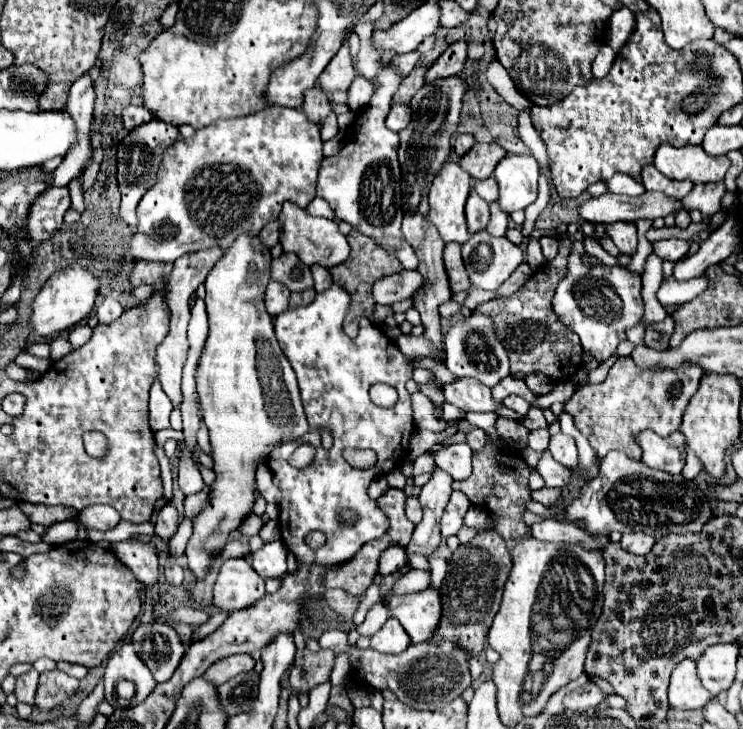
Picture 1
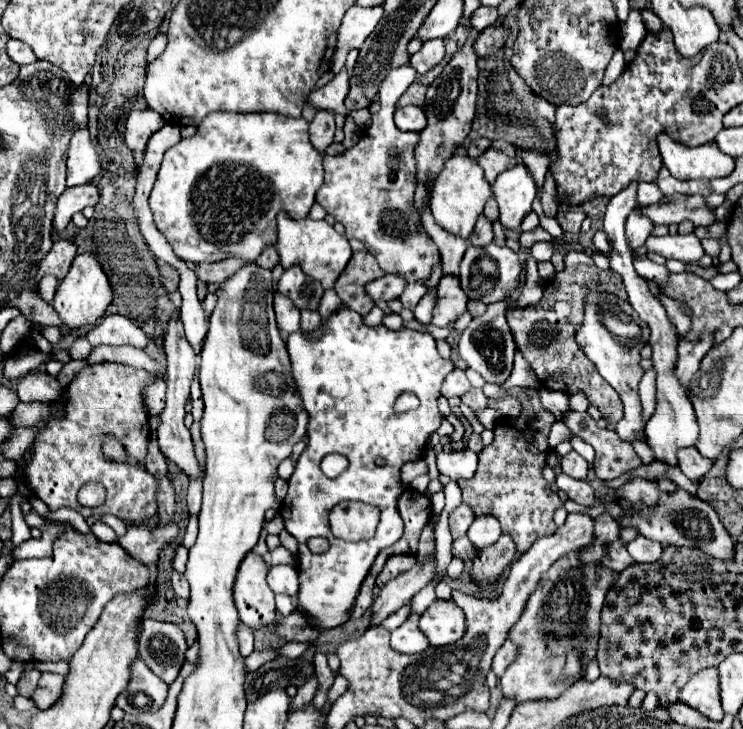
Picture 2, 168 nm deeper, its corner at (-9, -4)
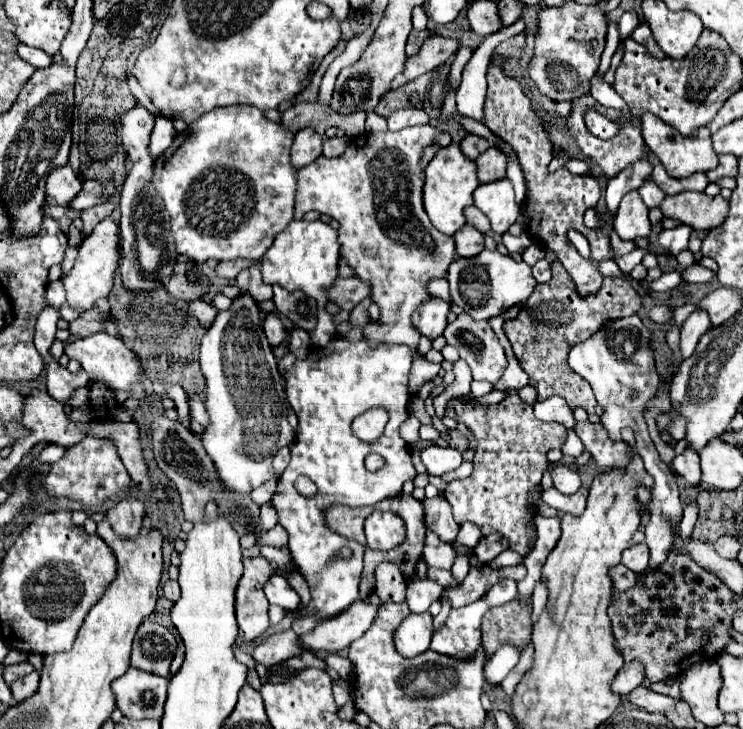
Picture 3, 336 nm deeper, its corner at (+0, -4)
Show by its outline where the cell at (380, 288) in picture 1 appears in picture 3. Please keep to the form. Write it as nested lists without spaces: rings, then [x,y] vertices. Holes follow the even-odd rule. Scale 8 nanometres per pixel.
[[[353,276],[347,280],[335,280],[329,292],[329,300],[339,304],[343,310],[353,310],[363,298],[371,296],[371,284]]]

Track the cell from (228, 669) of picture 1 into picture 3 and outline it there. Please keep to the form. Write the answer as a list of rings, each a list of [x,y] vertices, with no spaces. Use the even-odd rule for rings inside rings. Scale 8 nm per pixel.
[[[285,630],[279,634],[271,634],[265,640],[261,640],[255,650],[253,650],[253,660],[257,664],[263,664],[267,668],[285,662],[287,658],[299,656],[301,652],[305,652],[305,648],[299,642],[299,636],[293,630]]]

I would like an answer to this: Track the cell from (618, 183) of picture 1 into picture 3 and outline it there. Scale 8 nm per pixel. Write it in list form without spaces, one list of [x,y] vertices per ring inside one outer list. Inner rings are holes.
[[[645,180],[645,182],[639,186],[637,192],[639,192],[641,200],[643,200],[649,208],[655,208],[655,206],[659,204],[659,200],[665,198],[665,194],[663,194],[651,180]]]

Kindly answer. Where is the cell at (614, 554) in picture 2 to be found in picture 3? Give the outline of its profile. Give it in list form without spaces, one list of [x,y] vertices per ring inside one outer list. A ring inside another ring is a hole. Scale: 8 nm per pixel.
[[[617,564],[609,570],[609,576],[611,576],[611,582],[613,582],[613,588],[615,590],[627,590],[635,584],[637,580],[637,574],[631,572],[629,568],[623,568],[623,564]]]

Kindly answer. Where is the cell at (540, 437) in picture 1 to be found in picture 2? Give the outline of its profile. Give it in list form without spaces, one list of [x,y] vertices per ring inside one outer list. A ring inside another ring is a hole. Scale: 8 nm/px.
[[[558,420],[558,422],[554,422],[554,426],[552,426],[552,430],[550,430],[548,444],[550,444],[550,448],[556,448],[560,442],[570,440],[572,436],[574,436],[574,434],[572,434],[572,430],[568,430],[568,428],[566,428],[566,424],[564,424],[562,420]]]

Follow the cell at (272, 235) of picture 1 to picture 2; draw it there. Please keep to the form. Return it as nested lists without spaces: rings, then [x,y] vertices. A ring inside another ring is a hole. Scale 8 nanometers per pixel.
[[[266,248],[266,250],[262,252],[262,256],[256,260],[256,266],[262,266],[262,268],[270,268],[270,270],[272,270],[276,264],[280,264],[276,248]]]

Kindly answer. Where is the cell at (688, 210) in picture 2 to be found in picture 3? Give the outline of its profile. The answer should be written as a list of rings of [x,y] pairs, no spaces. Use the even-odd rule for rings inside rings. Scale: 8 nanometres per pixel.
[[[681,192],[665,196],[659,204],[665,218],[675,218],[695,230],[711,230],[727,218],[727,200],[723,196],[707,196],[697,192]]]

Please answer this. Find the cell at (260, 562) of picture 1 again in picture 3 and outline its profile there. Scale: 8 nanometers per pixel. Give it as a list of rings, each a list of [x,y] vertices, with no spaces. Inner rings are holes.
[[[273,574],[265,582],[265,596],[267,596],[269,604],[277,604],[277,606],[281,606],[281,608],[285,608],[289,612],[293,612],[301,602],[295,588],[279,574]]]

